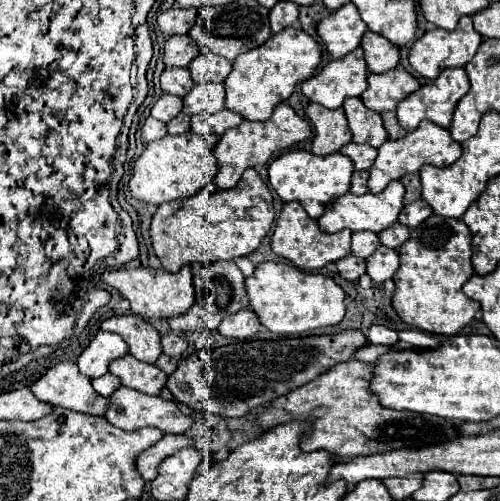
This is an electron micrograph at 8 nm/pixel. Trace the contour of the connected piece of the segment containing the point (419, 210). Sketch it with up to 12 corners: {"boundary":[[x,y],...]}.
{"boundary":[[422,199],[404,205],[398,221],[416,227],[432,215]]}

